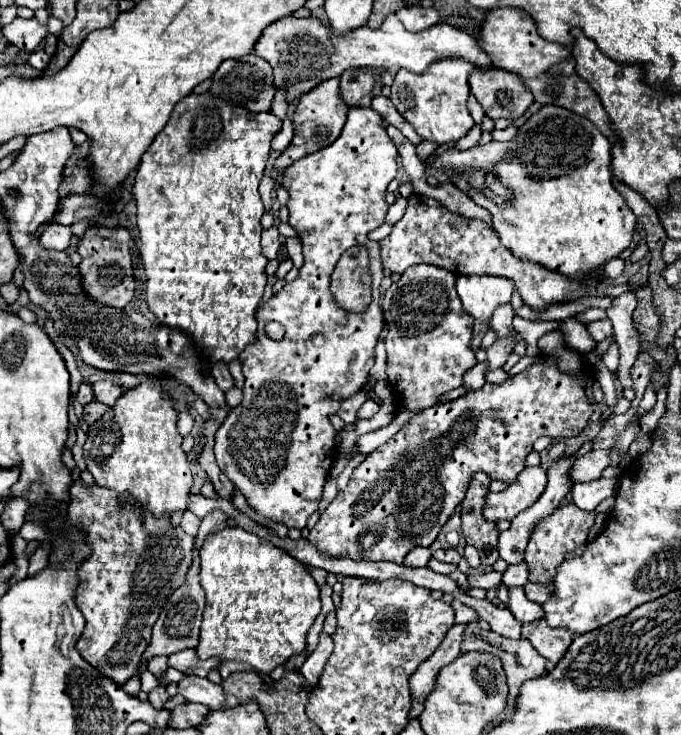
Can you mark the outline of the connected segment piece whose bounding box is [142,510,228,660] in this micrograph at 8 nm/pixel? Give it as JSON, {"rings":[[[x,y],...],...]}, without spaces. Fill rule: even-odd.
{"rings":[[[212,512],[208,514],[202,524],[200,524],[200,530],[198,530],[198,536],[196,536],[196,542],[194,542],[194,560],[192,560],[192,566],[186,574],[186,580],[184,584],[172,592],[172,596],[168,598],[168,602],[164,604],[162,612],[160,612],[160,618],[158,622],[154,624],[152,628],[152,640],[150,640],[150,646],[146,648],[144,652],[144,660],[150,660],[152,656],[168,656],[172,652],[178,652],[178,650],[184,650],[184,648],[196,648],[198,644],[198,632],[200,632],[200,624],[202,624],[202,612],[204,612],[204,590],[200,586],[200,546],[204,544],[206,536],[208,534],[214,534],[214,532],[220,532],[226,528],[226,516],[224,512]]]}

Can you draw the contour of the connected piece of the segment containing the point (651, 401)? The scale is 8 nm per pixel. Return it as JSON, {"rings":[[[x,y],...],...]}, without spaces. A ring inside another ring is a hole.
{"rings":[[[649,383],[646,387],[645,393],[635,416],[643,416],[645,413],[649,412],[654,407],[655,403],[656,393],[654,392],[652,384]]]}

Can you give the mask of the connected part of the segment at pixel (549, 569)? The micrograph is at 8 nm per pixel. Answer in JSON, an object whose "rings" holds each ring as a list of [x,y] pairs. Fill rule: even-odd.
{"rings":[[[574,502],[558,506],[554,510],[554,514],[544,518],[532,532],[530,542],[526,546],[524,560],[528,562],[528,568],[530,568],[530,582],[550,582],[552,584],[556,566],[564,560],[566,552],[574,552],[580,544],[586,542],[588,530],[594,526],[594,518],[596,518],[596,514],[582,512],[578,506],[574,506]]]}

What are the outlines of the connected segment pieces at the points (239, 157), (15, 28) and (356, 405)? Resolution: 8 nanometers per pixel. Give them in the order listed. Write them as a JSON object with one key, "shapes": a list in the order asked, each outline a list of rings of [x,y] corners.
{"shapes":[[[[210,92],[200,94],[200,96],[188,94],[174,106],[174,112],[172,112],[168,124],[154,138],[154,142],[142,156],[142,162],[140,162],[136,178],[134,178],[132,194],[134,194],[136,206],[138,206],[138,230],[140,230],[140,242],[142,242],[140,258],[142,258],[144,270],[146,270],[146,292],[144,292],[146,304],[148,304],[150,312],[158,318],[160,324],[178,328],[190,338],[190,342],[196,346],[196,350],[202,356],[204,370],[210,370],[216,362],[230,364],[232,360],[236,360],[240,356],[244,346],[256,342],[256,308],[264,296],[264,288],[268,282],[268,276],[266,276],[268,258],[260,252],[260,232],[262,232],[260,218],[262,218],[264,206],[262,206],[262,198],[258,194],[258,182],[266,168],[266,160],[270,154],[270,140],[280,128],[282,128],[282,120],[278,116],[274,116],[272,112],[250,114],[244,108],[236,108],[236,106],[222,102],[220,98],[212,96]]],[[[16,18],[14,22],[10,22],[8,26],[2,28],[2,34],[8,38],[8,42],[18,46],[20,50],[34,52],[38,48],[38,44],[46,38],[48,30],[46,30],[46,26],[40,26],[36,18],[32,18],[32,20]]],[[[360,390],[360,394],[354,394],[354,396],[350,396],[348,400],[342,402],[338,416],[340,416],[346,424],[354,424],[354,422],[356,422],[356,414],[358,414],[358,410],[360,410],[360,406],[362,406],[364,402],[366,402],[366,392]]]]}

